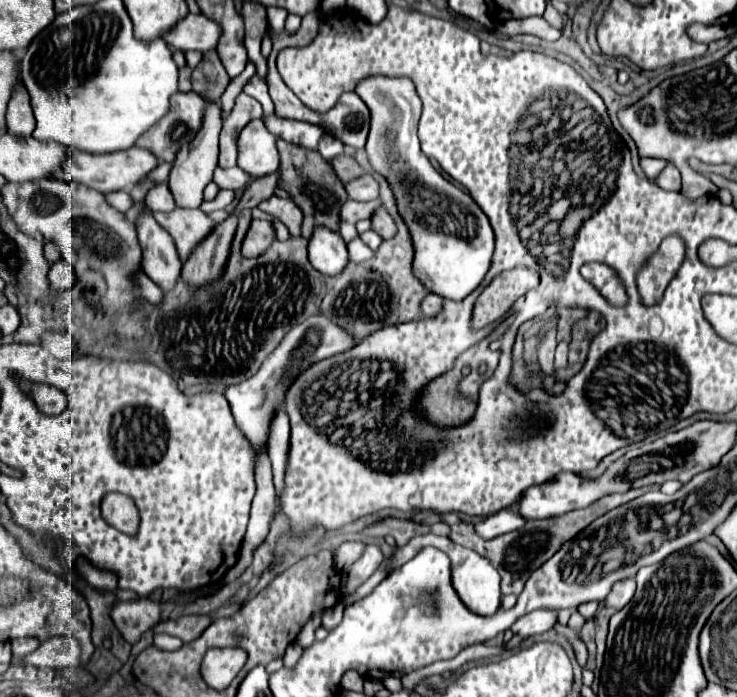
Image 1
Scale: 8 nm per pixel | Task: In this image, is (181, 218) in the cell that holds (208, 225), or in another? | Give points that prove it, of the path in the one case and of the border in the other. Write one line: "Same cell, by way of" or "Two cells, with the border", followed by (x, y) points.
Same cell, by way of (194, 220)

